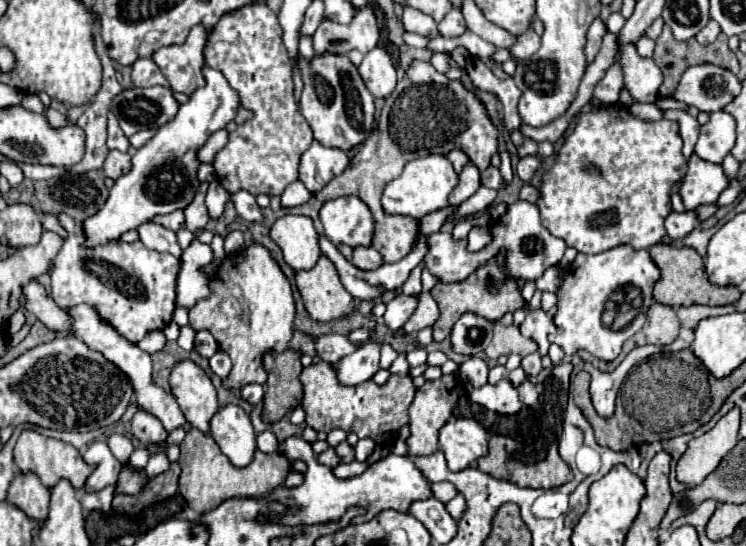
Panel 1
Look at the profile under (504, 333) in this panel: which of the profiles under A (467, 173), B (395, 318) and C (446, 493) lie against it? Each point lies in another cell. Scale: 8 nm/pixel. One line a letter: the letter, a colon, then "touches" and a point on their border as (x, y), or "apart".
A: apart
B: apart
C: apart

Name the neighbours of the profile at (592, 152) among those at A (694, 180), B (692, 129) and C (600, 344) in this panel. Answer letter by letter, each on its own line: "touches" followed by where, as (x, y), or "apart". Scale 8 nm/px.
A: touches (686, 170)
B: touches (679, 134)
C: touches (611, 248)

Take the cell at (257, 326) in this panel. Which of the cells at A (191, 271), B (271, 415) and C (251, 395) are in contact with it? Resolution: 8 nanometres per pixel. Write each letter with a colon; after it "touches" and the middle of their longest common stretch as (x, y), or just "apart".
A: touches (204, 298)
B: touches (263, 365)
C: touches (252, 383)

